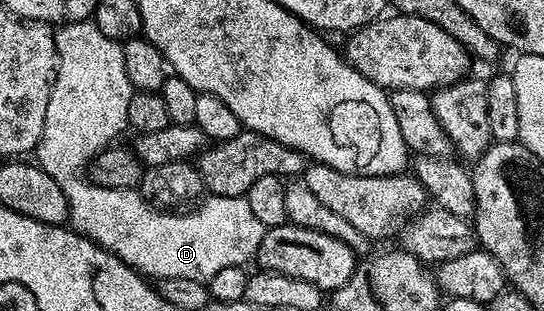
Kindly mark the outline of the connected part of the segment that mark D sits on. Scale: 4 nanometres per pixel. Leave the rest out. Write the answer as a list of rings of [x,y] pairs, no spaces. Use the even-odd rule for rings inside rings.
[[[93,19],[59,27],[55,42],[59,65],[48,98],[48,114],[44,114],[44,134],[36,149],[36,163],[58,183],[60,190],[64,190],[70,210],[69,227],[99,244],[105,252],[123,260],[129,268],[135,268],[155,281],[192,278],[209,282],[220,270],[249,265],[249,260],[251,263],[258,255],[267,227],[256,218],[246,196],[207,195],[195,212],[173,216],[170,210],[163,210],[147,200],[138,188],[109,188],[90,183],[84,175],[90,161],[111,147],[112,142],[117,141],[114,139],[128,128],[128,102],[132,89],[124,70],[122,44],[108,38],[108,34],[94,25]]]

